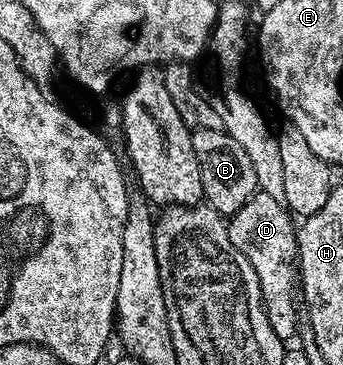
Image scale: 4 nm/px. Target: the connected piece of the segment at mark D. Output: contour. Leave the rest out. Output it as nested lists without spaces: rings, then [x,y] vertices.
[[[258,190],[235,215],[230,216],[227,223],[229,241],[245,253],[249,265],[253,265],[253,273],[257,273],[269,326],[284,341],[294,340],[301,326],[301,307],[297,302],[297,227],[291,222],[293,216],[280,200]]]

